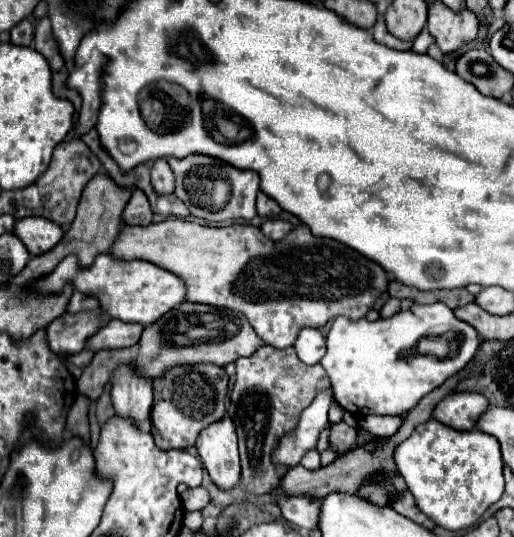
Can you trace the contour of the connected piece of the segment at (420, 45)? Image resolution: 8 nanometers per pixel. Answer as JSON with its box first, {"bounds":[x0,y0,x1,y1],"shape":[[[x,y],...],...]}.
{"bounds":[412,30,432,54],"shape":[[[422,30],[422,32],[416,36],[414,44],[412,44],[412,52],[416,52],[416,54],[424,54],[430,42],[432,42],[432,36],[430,36],[426,30]]]}

